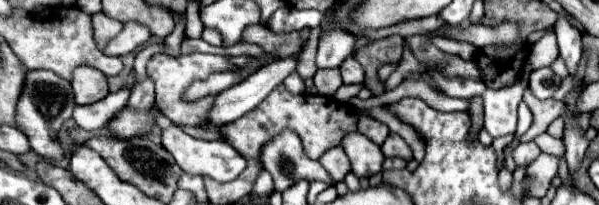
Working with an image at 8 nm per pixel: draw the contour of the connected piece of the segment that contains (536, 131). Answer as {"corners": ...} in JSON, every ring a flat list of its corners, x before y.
{"corners":[[529,90,525,92,523,100,527,102,529,110,533,112,533,124,531,124,531,128,529,128,529,130,523,134,523,138,521,138,521,142,529,142,529,140,533,140,535,136,543,134,543,132,547,130,547,126,549,126,557,116,563,114,563,102,561,102,561,100,553,100,553,98,549,98,549,100,535,100,535,96,533,96]]}

